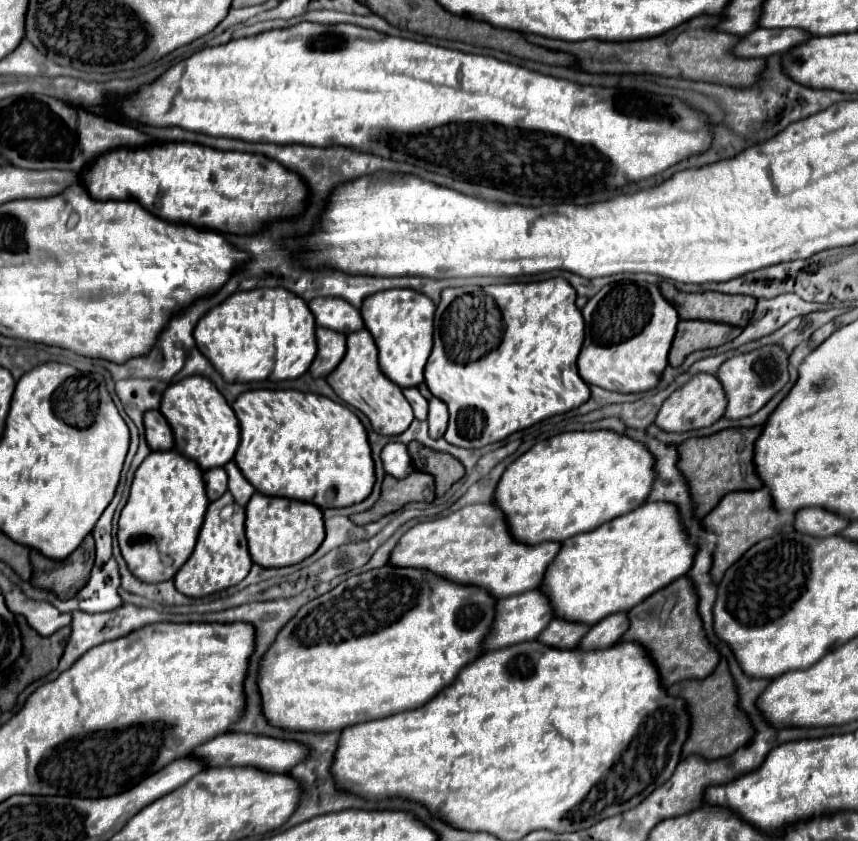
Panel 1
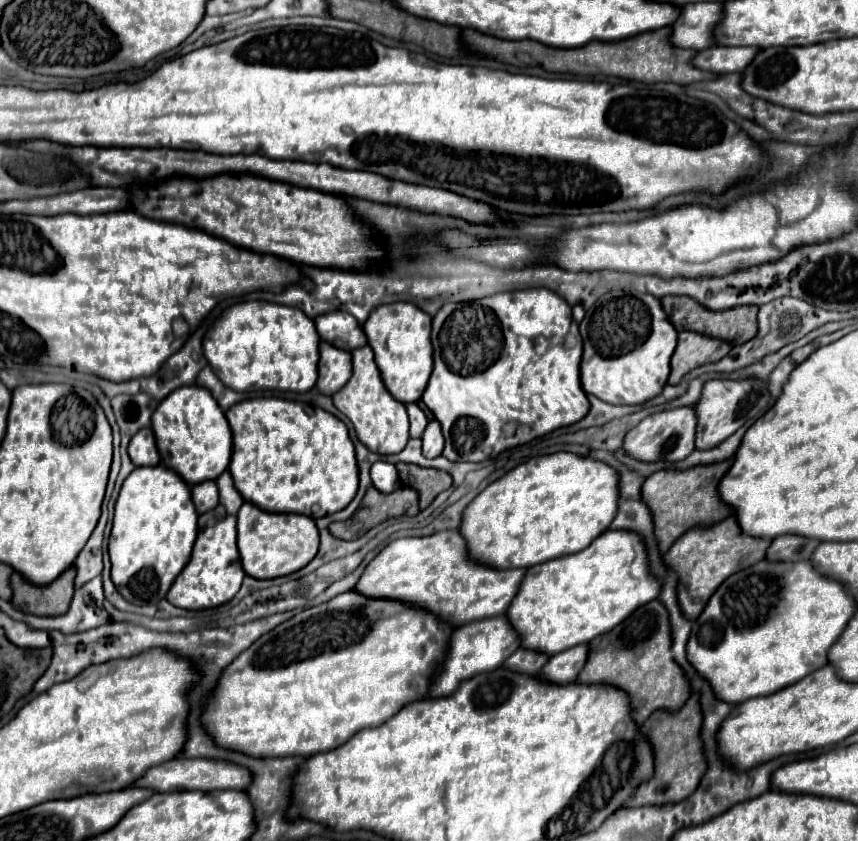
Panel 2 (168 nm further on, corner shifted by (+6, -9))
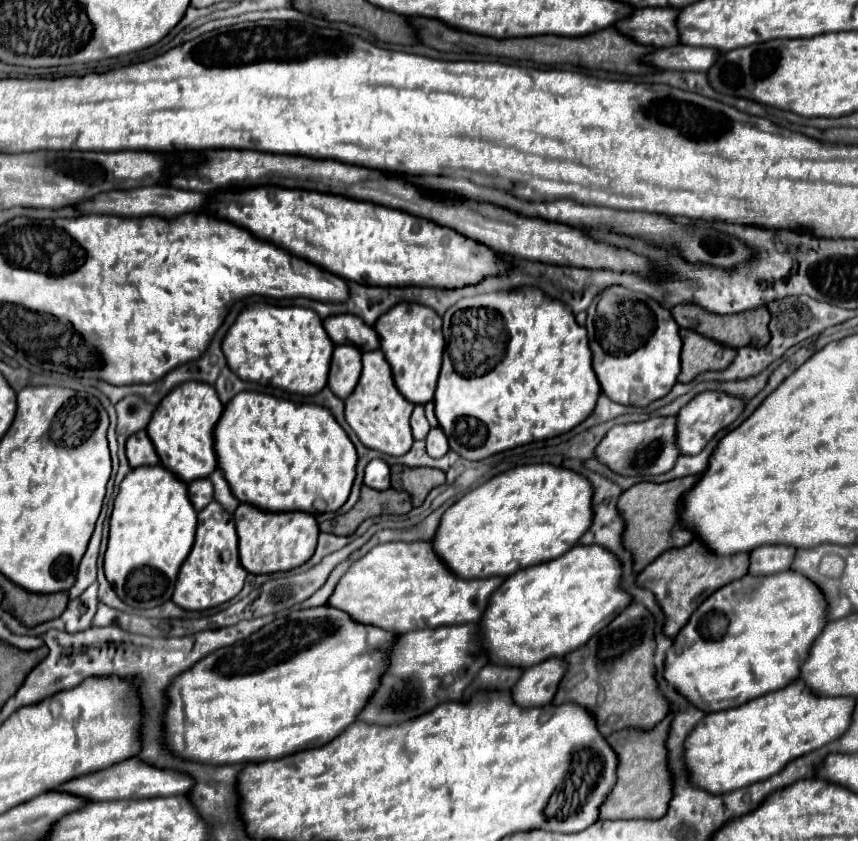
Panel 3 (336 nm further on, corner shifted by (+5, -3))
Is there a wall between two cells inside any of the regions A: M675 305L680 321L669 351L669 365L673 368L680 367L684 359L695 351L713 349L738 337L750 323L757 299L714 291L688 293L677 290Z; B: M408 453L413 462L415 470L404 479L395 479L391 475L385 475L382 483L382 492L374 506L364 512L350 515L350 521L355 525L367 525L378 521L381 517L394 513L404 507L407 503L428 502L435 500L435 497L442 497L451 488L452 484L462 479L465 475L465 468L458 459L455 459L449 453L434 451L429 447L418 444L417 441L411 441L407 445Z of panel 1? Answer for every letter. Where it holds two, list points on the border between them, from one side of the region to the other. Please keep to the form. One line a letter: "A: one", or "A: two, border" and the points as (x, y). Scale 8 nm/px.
A: two, border (680, 320), (712, 320), (714, 322), (733, 324), (742, 329)
B: two, border (415, 470), (422, 470), (431, 474), (434, 481), (435, 496)

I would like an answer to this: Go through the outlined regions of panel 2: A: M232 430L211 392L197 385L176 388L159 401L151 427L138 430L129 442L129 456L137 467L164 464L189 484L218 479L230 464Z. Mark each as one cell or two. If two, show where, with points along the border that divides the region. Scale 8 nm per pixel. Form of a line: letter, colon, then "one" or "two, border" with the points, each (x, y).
A: two, border (151, 427), (156, 445), (161, 462)

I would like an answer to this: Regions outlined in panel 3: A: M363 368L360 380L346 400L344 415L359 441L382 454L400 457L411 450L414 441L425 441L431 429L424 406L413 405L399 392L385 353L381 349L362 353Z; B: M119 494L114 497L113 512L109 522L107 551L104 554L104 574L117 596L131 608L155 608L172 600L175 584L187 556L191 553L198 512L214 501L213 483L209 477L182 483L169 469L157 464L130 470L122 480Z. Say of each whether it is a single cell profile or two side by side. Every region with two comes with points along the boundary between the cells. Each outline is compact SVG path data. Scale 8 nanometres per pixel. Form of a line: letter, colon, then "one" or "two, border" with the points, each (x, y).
A: two, border (415, 405), (409, 418), (411, 435), (414, 440)
B: two, border (187, 484), (186, 490), (189, 503), (197, 512)

